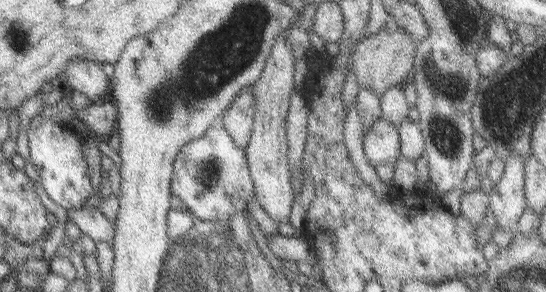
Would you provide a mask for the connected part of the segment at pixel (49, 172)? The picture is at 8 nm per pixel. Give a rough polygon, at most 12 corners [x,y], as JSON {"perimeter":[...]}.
{"perimeter":[[30,120],[30,163],[67,211],[94,186],[83,142],[62,124]]}

